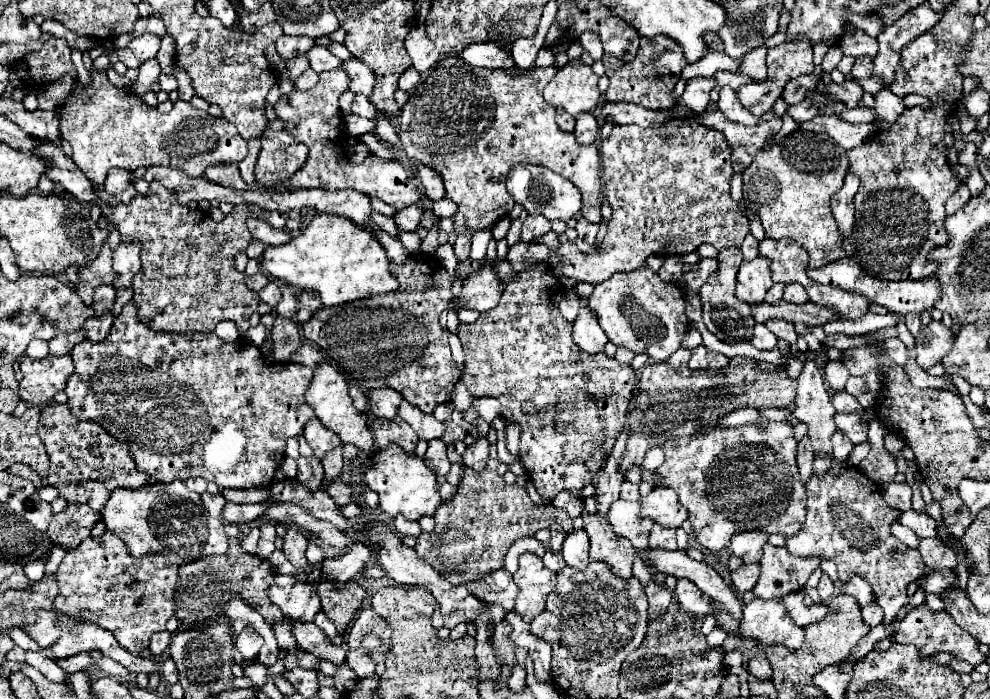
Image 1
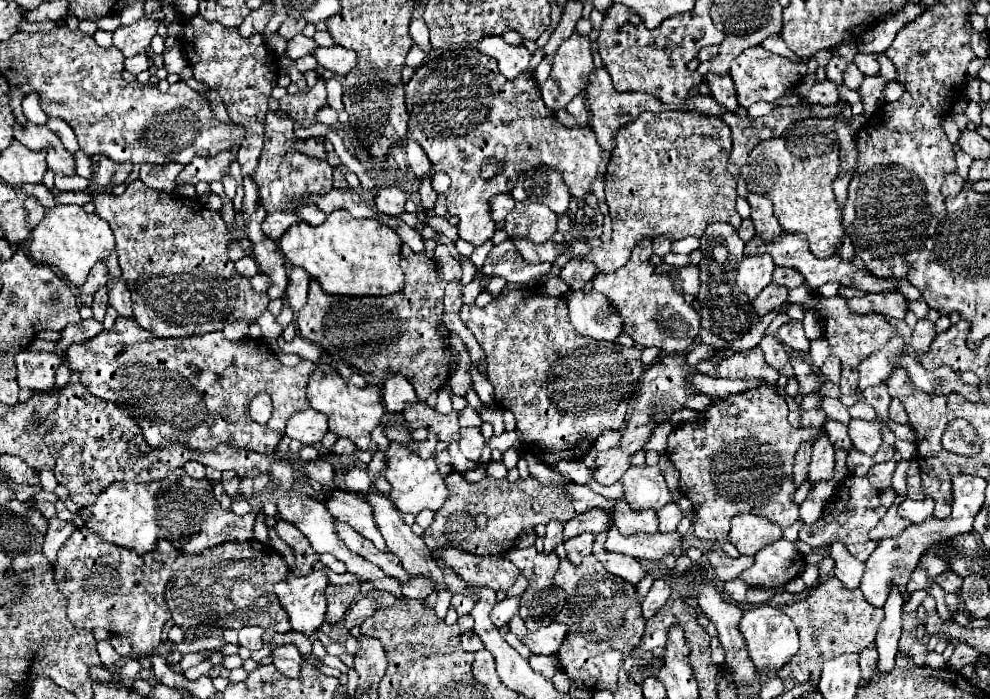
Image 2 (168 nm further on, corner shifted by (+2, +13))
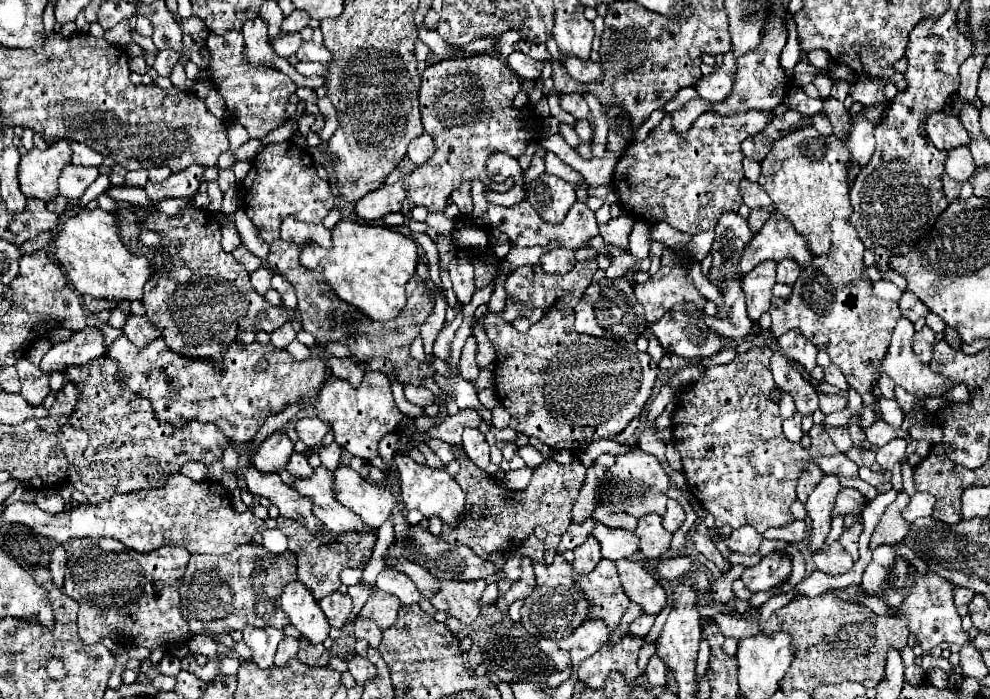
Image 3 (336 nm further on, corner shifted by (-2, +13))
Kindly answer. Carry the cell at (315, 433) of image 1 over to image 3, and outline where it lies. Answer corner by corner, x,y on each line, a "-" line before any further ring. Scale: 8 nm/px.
310,417
310,419
300,419
296,423
296,433
298,437
308,445
308,447
316,447
320,445
322,437
330,431
330,425
318,417

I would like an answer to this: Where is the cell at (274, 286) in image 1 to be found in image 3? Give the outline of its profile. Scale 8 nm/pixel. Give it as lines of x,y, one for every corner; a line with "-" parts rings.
260,267
258,271
250,273
250,281
252,281
252,287
264,295
268,289
270,289
270,277
272,277
272,271
268,267

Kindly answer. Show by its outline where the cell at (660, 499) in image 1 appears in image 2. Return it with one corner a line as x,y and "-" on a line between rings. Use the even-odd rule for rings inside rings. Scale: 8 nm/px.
628,467
628,471
620,479
624,487
624,499
628,501
634,511
646,511
654,509
658,511
660,507
672,503
672,493
664,481
664,475
658,467
-
640,473
646,473
640,477

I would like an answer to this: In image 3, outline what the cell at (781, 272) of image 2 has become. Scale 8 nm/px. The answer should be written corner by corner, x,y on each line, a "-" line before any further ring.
784,259
778,263
778,269
776,269
776,281
778,283
786,283
786,285
792,285
800,275
800,267
792,261
792,259

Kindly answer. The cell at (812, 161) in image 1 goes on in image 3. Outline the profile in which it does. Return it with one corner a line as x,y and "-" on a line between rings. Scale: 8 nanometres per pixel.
800,129
784,135
774,143
766,159
760,163
762,173
758,183
764,187
764,191
772,197
774,207
778,213
782,213
808,241
808,249
818,257
826,255
830,251
830,223
834,219
848,219
852,215
850,207
850,195
848,195
848,183
846,183
846,165
850,161
850,151
842,145
842,141
836,135
822,135
816,129

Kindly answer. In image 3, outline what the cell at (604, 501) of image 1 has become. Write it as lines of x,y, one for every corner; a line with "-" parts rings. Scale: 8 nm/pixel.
590,517
590,519
586,519
584,523
572,523
568,529
566,529
566,533
562,535
562,541
560,541
560,545
556,547
556,551
558,553
562,553
562,551
566,551
566,549
574,549
574,547
578,547
582,541
586,541
588,537
590,537
590,531
594,531
594,519

